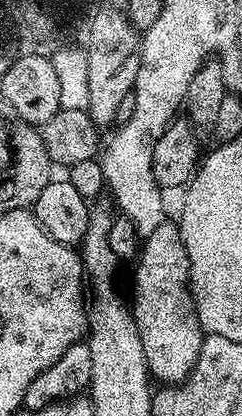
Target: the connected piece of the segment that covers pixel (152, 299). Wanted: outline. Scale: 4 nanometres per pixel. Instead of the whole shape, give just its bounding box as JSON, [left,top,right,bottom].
[130,220,206,384]

